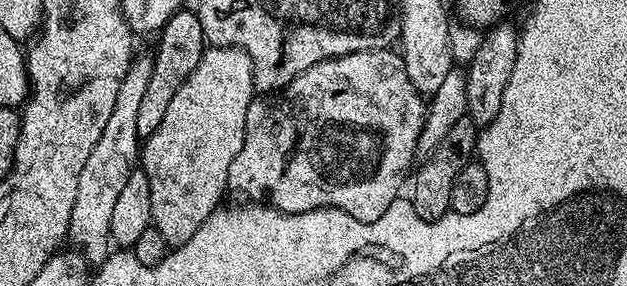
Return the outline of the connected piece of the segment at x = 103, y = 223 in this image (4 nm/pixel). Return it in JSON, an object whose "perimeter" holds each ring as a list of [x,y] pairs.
{"perimeter":[[[133,58],[122,81],[122,87],[118,89],[118,99],[114,101],[110,121],[106,121],[106,129],[102,129],[98,145],[90,149],[90,157],[78,177],[78,197],[74,197],[74,213],[70,213],[68,239],[74,246],[84,247],[83,258],[89,264],[92,262],[92,265],[102,264],[110,254],[110,213],[114,213],[114,204],[126,185],[126,177],[130,177],[130,173],[137,166],[142,150],[142,140],[138,137],[138,108],[142,96],[146,93],[146,84],[150,82],[151,72],[151,58]]]}

